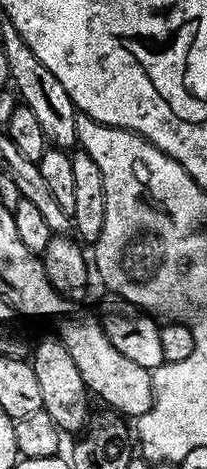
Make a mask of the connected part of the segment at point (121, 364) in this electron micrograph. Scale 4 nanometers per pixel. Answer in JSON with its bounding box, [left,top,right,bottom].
[58,316,156,419]

